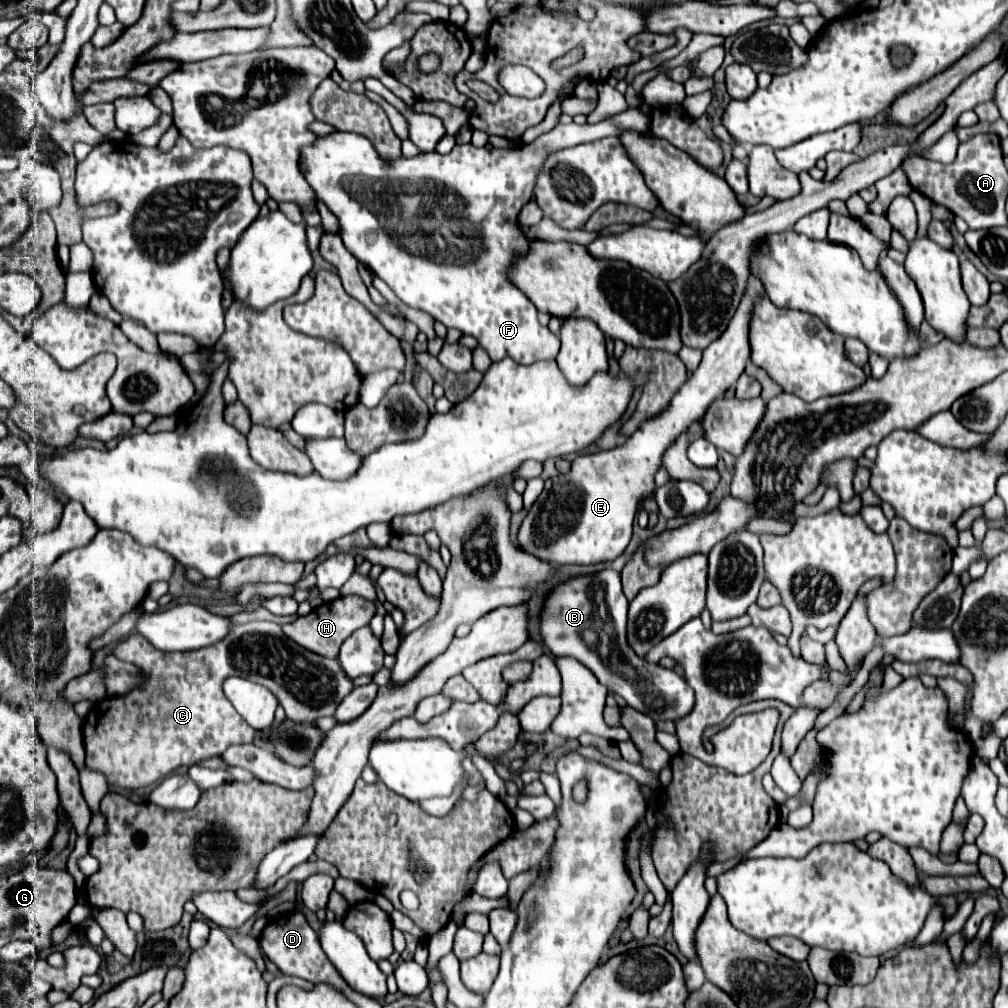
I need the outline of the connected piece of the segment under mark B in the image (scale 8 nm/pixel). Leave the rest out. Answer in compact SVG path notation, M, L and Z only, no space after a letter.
M615 570L581 574L559 582L547 592L541 614L539 634L553 656L573 656L585 664L597 680L617 692L631 708L647 714L651 720L679 720L695 706L695 692L677 672L635 656L627 644L627 608L629 602L621 590L621 578Z

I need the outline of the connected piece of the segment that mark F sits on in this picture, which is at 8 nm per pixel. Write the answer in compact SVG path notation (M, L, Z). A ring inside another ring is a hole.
M629 108L621 114L615 114L603 122L597 124L587 124L587 126L579 126L579 124L559 124L555 130L543 134L541 138L537 138L535 142L527 144L525 148L507 148L507 150L497 150L497 148L475 148L471 144L463 144L463 146L455 146L449 154L441 156L437 152L431 154L421 154L415 158L399 158L395 162L385 162L377 156L375 148L371 146L369 140L365 140L365 136L355 134L355 132L331 132L327 136L317 136L315 144L303 146L299 150L299 168L307 180L307 184L313 188L317 200L323 200L323 204L339 218L341 224L341 240L347 246L347 250L351 250L351 254L365 264L375 276L379 276L405 304L419 308L427 314L431 314L435 320L443 322L447 328L459 328L463 334L471 334L479 340L479 346L487 350L489 358L493 362L503 360L505 356L511 356L515 362L519 364L533 364L537 360L555 360L557 352L559 352L559 338L545 326L539 324L537 320L537 308L535 304L531 304L531 300L519 290L515 288L509 280L507 280L507 268L511 262L515 262L515 256L521 256L527 252L527 238L521 234L519 226L517 226L517 214L519 210L531 200L533 194L533 186L535 186L535 178L537 172L543 164L543 160L547 158L549 152L555 152L559 148L567 148L567 146L575 146L575 144L583 144L583 142L593 142L605 136L619 136L621 130L639 130L639 132L649 132L649 116L641 114L637 108ZM355 176L395 176L399 180L433 180L433 182L441 182L447 188L455 190L467 204L475 204L475 206L483 206L489 214L481 220L481 238L483 238L483 248L479 250L479 254L475 256L473 262L467 264L437 264L421 254L411 254L405 248L397 246L389 234L381 232L377 226L377 218L363 208L357 200L353 200L351 192L345 190L345 180L351 180Z

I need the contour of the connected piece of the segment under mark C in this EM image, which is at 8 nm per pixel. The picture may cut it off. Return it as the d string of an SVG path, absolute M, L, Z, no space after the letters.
M249 622L235 626L227 638L213 646L205 646L193 652L159 652L143 636L131 634L115 648L119 660L133 662L147 674L147 682L129 694L101 700L85 718L83 724L83 742L87 752L87 768L101 772L109 786L139 790L147 788L153 782L163 780L179 766L193 766L209 756L221 756L229 744L247 744L253 742L255 730L239 716L233 704L223 694L223 680L227 676L241 678L259 678L259 684L269 688L277 698L287 700L287 718L295 722L315 722L323 716L333 716L335 708L341 704L343 696L353 690L353 682L347 680L337 658L317 656L299 648L293 640L287 640L279 624L273 622Z

